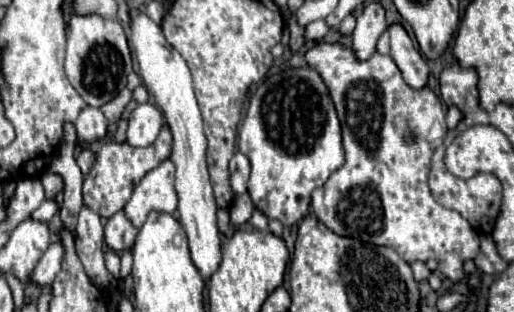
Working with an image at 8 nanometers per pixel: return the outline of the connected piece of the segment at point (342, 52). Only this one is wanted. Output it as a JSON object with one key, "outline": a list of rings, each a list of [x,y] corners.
{"outline":[[[319,42],[307,52],[307,62],[321,74],[331,92],[341,120],[345,148],[345,164],[311,194],[311,206],[317,220],[339,236],[359,238],[377,246],[391,246],[407,264],[413,264],[415,260],[425,262],[429,258],[435,258],[439,262],[439,270],[451,282],[459,282],[459,270],[463,280],[463,262],[473,260],[479,254],[479,232],[473,230],[459,212],[447,210],[437,204],[427,186],[431,156],[447,134],[445,114],[439,98],[429,88],[425,90],[427,98],[423,98],[423,90],[411,90],[405,80],[401,80],[401,72],[397,64],[393,64],[393,58],[381,56],[377,52],[373,54],[373,58],[359,62],[353,56],[351,48]]]}

